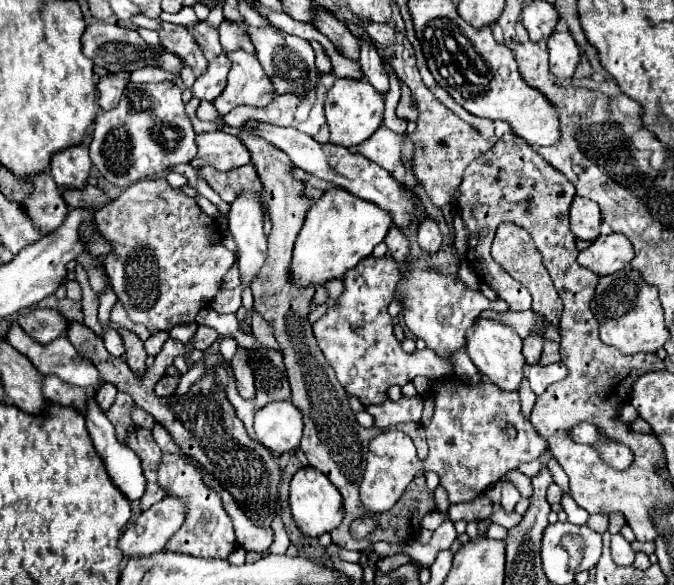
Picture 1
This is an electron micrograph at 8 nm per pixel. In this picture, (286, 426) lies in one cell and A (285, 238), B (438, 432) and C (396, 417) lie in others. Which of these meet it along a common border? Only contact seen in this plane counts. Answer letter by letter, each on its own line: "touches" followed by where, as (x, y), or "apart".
A: touches (302, 420)
B: apart
C: apart

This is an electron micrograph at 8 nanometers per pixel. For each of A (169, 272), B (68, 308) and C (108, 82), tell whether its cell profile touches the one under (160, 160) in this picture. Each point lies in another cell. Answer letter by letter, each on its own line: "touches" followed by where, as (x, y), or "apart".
A: touches (142, 179)
B: apart
C: touches (119, 99)

